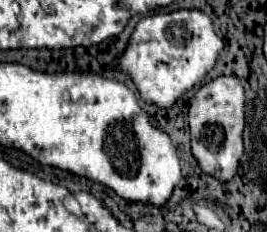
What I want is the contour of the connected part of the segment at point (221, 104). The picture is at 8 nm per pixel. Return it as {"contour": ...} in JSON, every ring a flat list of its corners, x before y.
{"contour":[[220,75,206,85,202,85,194,99,190,101,188,123,192,137,192,153,200,163,202,171,218,177,220,181,230,181,238,169,242,157,242,131,244,131,244,85,236,75]]}

